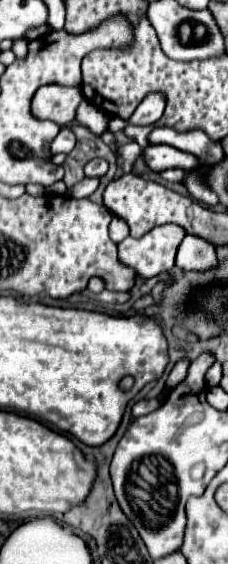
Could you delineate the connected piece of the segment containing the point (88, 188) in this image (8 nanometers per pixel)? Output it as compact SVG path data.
M82 178L78 184L74 184L68 192L74 198L88 198L98 188L98 178Z

